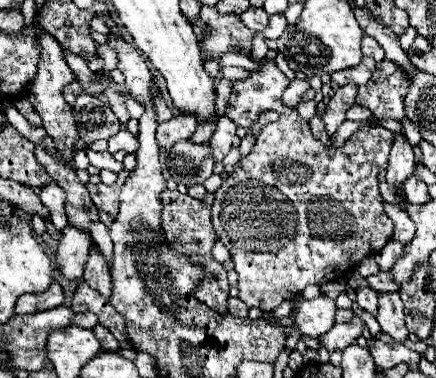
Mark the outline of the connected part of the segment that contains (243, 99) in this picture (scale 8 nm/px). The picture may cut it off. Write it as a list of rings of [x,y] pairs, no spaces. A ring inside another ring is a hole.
[[[261,59],[255,63],[257,69],[249,71],[247,79],[231,83],[225,115],[231,121],[249,121],[247,125],[251,125],[259,119],[259,113],[275,109],[281,119],[263,127],[253,151],[239,161],[239,167],[227,179],[223,179],[223,185],[217,191],[217,205],[219,211],[233,213],[215,213],[213,203],[213,227],[219,241],[233,255],[235,271],[239,273],[239,299],[247,307],[273,311],[281,301],[301,295],[307,285],[343,279],[365,257],[377,255],[385,247],[393,233],[393,221],[383,209],[385,201],[379,193],[377,175],[387,169],[393,133],[383,127],[361,127],[361,139],[349,139],[345,147],[339,149],[325,147],[313,137],[309,123],[305,123],[295,109],[281,103],[281,95],[291,83],[287,75],[273,61]]]

